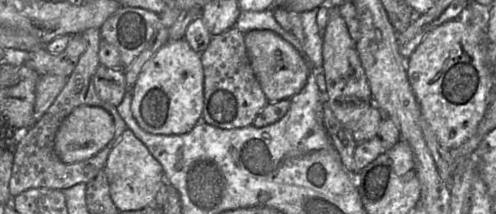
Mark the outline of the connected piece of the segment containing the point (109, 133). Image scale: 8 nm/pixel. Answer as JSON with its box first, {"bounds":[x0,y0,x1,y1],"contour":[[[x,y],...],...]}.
{"bounds":[55,105,114,164],"contour":[[[81,105],[59,126],[55,151],[62,162],[73,164],[100,152],[114,135],[112,116],[103,108]]]}

